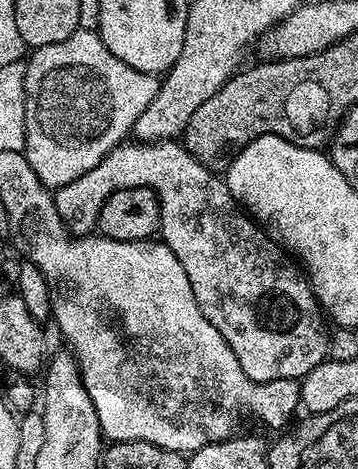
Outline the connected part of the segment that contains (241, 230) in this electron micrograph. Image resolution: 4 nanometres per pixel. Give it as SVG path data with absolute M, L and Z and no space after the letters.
M127 141L113 148L102 161L93 165L93 169L89 169L89 173L81 173L77 181L69 181L69 185L58 188L54 192L55 208L70 234L87 237L96 230L106 199L117 193L117 189L148 187L154 191L159 197L162 242L173 249L177 261L181 261L185 277L189 277L189 285L193 285L193 297L197 297L201 313L209 325L225 337L227 347L241 361L241 369L245 369L247 376L255 383L278 379L302 380L304 375L327 358L329 327L325 316L311 292L306 274L288 258L284 248L245 213L244 208L235 202L226 182L215 175L218 174L212 168L201 165L201 161L190 155L182 142Z

